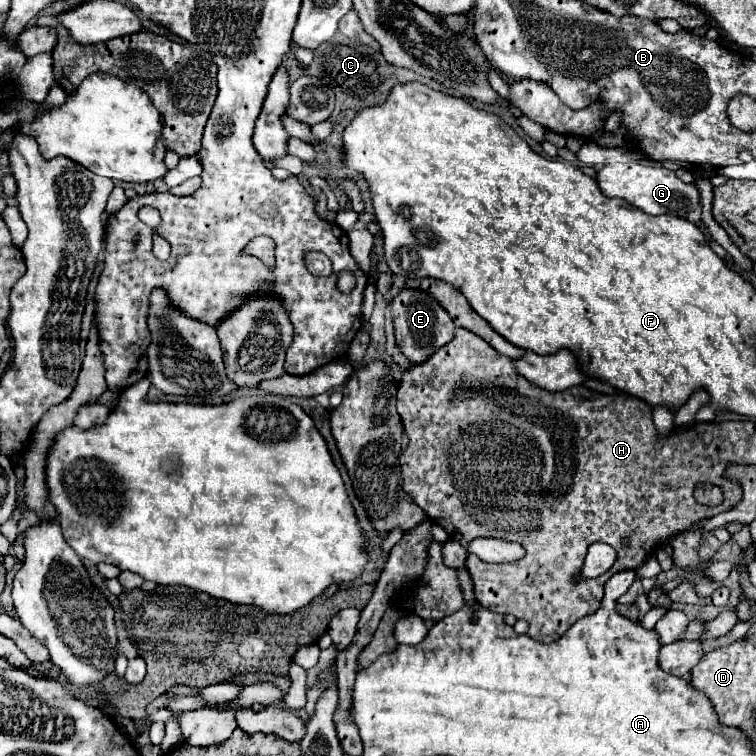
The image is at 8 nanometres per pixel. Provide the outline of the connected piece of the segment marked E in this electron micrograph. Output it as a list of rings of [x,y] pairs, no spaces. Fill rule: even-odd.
[[[402,288],[398,296],[392,302],[392,316],[394,316],[394,330],[396,330],[396,342],[400,344],[400,350],[408,358],[410,364],[424,362],[430,354],[434,354],[440,346],[450,342],[454,338],[454,322],[450,314],[428,294],[418,288]]]

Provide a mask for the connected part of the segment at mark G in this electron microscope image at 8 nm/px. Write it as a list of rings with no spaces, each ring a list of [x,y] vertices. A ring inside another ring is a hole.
[[[606,164],[602,170],[598,170],[596,182],[606,196],[622,198],[646,214],[674,214],[686,218],[688,212],[700,206],[698,188],[694,184],[682,182],[672,170],[666,170],[664,166],[650,168],[642,164]]]

